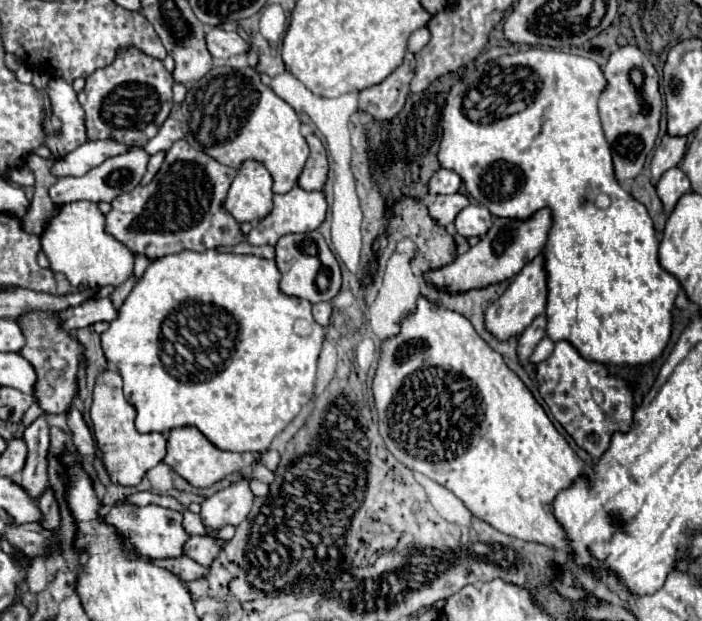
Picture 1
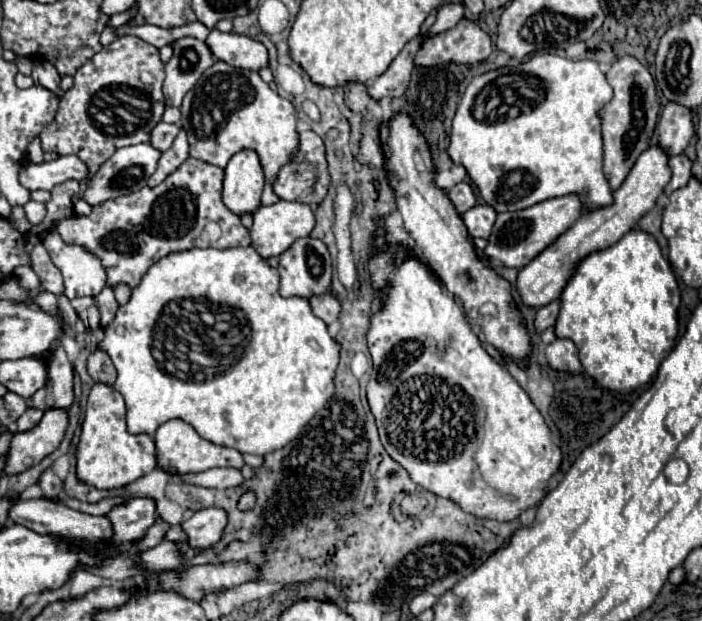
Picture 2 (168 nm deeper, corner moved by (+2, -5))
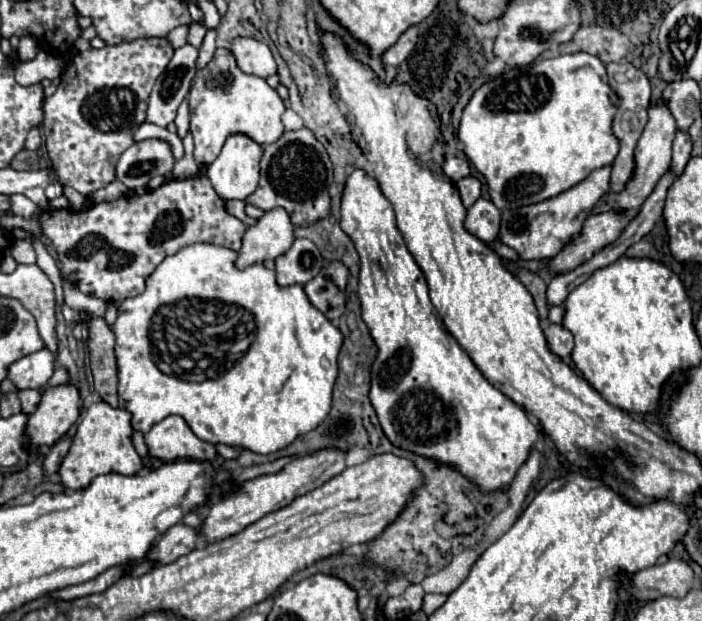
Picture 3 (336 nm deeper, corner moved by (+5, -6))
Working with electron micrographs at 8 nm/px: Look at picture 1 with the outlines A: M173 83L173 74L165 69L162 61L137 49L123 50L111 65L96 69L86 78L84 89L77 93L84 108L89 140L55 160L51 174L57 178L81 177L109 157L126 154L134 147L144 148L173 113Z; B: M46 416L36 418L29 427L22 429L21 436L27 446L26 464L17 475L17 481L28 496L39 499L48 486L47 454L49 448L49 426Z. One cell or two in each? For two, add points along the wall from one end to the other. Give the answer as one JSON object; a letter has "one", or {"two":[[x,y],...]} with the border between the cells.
{"A":{"two":[[89,140],[114,139],[130,144],[133,147]]},"B":"one"}

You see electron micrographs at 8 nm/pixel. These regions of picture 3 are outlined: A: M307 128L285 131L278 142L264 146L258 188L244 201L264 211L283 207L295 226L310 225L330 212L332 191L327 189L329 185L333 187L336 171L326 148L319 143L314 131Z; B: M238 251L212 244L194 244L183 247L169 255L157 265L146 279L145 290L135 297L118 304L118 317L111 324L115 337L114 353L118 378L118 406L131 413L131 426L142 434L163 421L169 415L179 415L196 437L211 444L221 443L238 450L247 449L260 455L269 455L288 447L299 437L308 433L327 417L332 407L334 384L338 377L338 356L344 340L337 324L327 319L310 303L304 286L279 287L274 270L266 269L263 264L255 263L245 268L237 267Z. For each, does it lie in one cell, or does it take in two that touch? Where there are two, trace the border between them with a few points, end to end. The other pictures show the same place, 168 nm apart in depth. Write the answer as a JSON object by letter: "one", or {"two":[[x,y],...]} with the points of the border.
{"A":"one","B":"one"}

